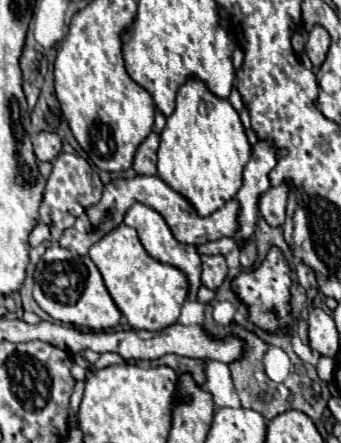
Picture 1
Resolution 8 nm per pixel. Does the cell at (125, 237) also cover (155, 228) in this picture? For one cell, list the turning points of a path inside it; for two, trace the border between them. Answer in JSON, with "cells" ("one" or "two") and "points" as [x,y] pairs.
{"cells":"two","points":[[123,223],[136,229],[142,246],[144,246],[145,251],[154,260],[176,266],[176,268],[179,268],[186,274],[189,282],[189,299]]}

